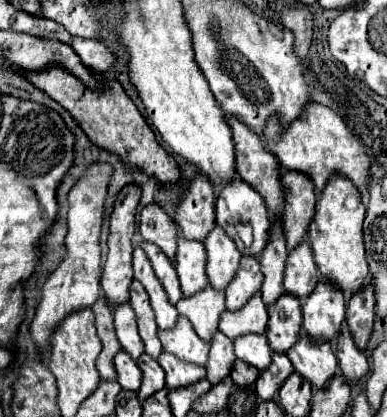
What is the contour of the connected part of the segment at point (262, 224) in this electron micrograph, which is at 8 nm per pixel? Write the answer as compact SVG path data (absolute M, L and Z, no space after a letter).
M237 179L235 183L229 183L217 191L217 225L225 227L229 235L231 229L227 227L237 227L237 225L249 225L253 229L253 245L247 249L241 239L237 241L237 247L243 255L259 257L269 241L269 213L265 209L265 201L261 195L251 189L245 181Z

